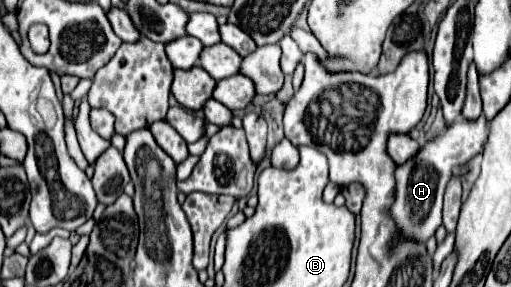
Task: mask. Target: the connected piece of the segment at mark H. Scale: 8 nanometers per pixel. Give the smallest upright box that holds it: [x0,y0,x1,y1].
[392,115,490,241]

